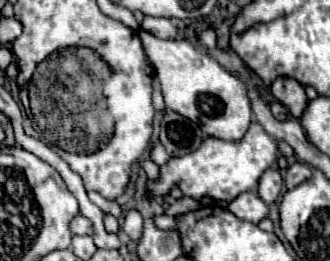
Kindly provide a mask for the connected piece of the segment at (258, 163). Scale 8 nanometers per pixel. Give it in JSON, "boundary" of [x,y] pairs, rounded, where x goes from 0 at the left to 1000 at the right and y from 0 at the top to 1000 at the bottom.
{"boundary":[[[764,456],[758,494],[733,525],[733,540],[673,540],[655,525],[624,525],[612,556],[558,602],[515,602],[497,632],[485,632],[485,678],[473,693],[448,686],[442,747],[448,755],[503,755],[527,716],[539,716],[564,755],[606,770],[612,755],[636,755],[648,770],[697,778],[739,732],[776,724],[782,678],[830,625],[842,563],[806,517],[794,479]]]}

